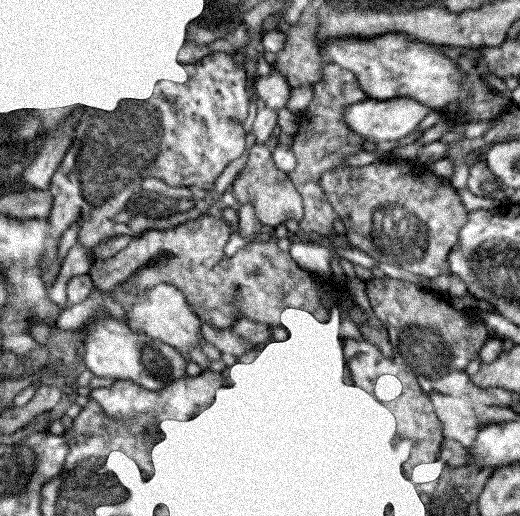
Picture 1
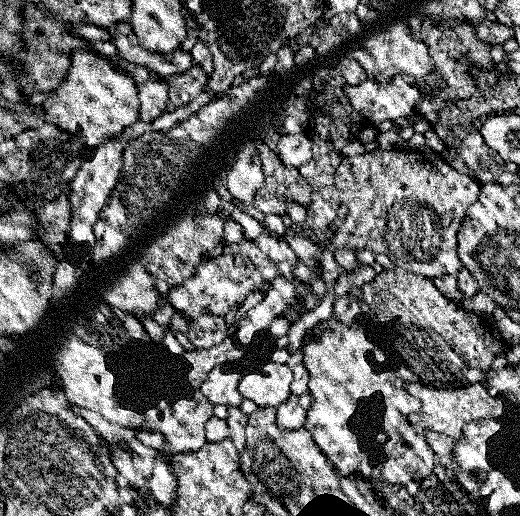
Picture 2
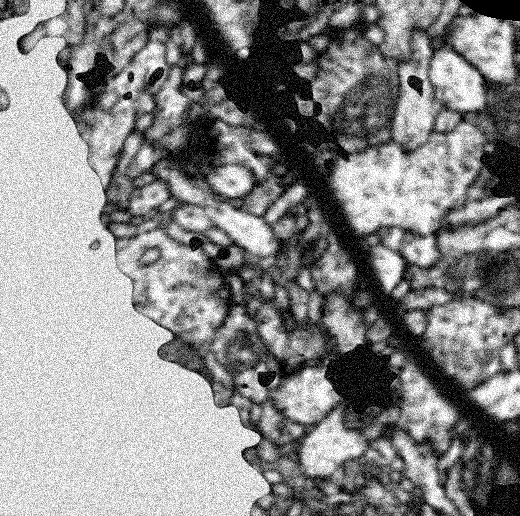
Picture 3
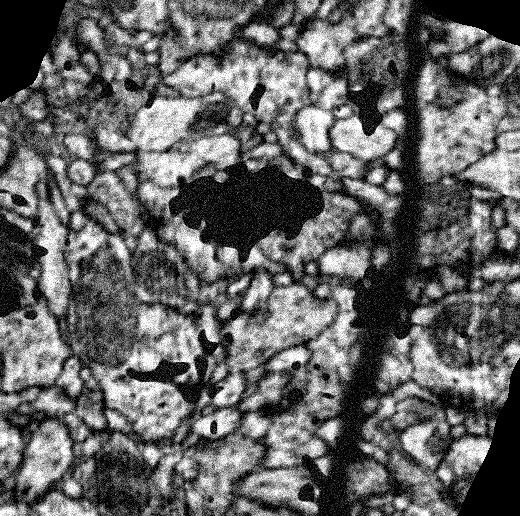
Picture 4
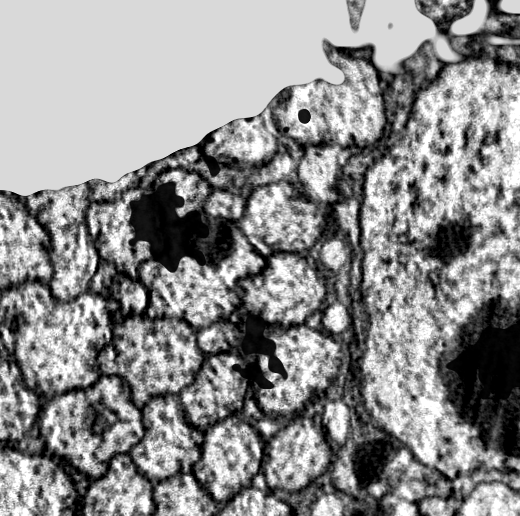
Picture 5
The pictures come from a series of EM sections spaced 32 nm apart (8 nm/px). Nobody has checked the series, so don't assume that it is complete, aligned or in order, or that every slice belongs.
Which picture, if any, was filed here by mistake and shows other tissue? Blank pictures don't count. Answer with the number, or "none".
5

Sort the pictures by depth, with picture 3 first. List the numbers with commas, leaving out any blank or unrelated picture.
3, 2, 4, 1

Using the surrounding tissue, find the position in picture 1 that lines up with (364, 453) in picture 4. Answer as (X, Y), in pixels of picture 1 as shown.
(461, 123)

